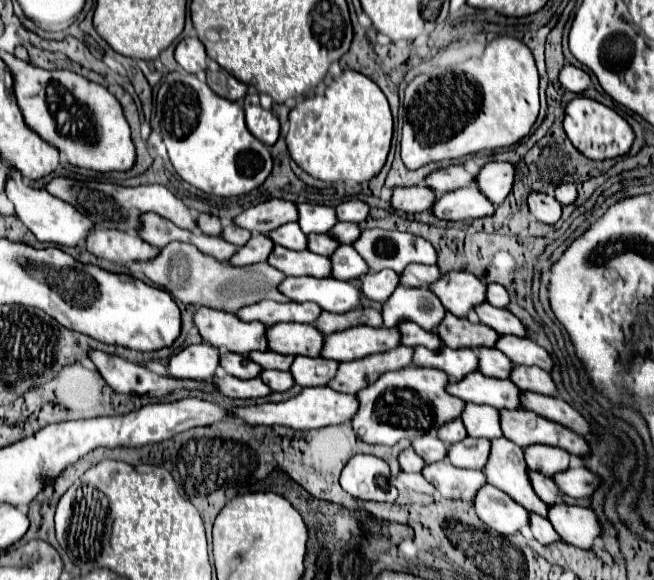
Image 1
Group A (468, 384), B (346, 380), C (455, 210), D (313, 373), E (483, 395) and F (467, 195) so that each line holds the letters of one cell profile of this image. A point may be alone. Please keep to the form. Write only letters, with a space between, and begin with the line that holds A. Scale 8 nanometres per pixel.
A E
B
C F
D

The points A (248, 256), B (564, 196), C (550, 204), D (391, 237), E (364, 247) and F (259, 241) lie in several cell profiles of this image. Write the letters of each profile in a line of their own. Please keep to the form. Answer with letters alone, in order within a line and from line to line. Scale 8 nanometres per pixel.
A F
B
C
D E

